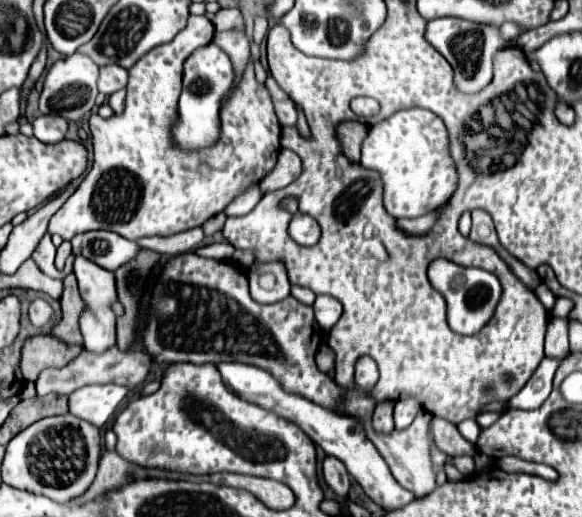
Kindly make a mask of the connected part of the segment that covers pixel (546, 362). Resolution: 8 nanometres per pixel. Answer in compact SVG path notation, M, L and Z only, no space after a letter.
M544 357L542 363L538 365L538 369L534 371L534 377L524 385L524 389L520 393L508 401L509 408L532 410L536 409L538 405L542 405L544 399L552 391L552 377L560 363L562 363L562 357L560 359Z

